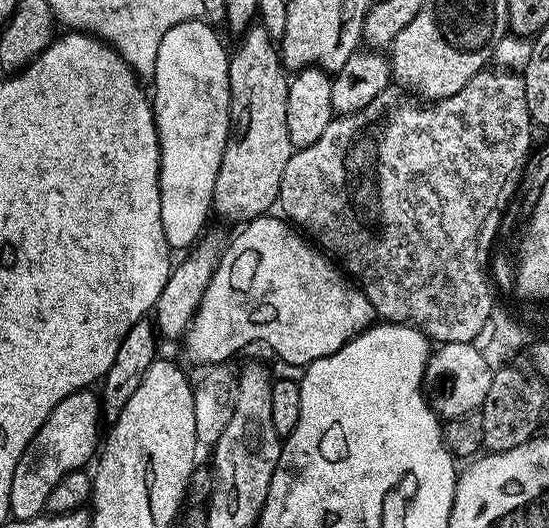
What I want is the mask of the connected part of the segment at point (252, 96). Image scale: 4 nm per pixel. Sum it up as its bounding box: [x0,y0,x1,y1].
[212,25,295,225]

